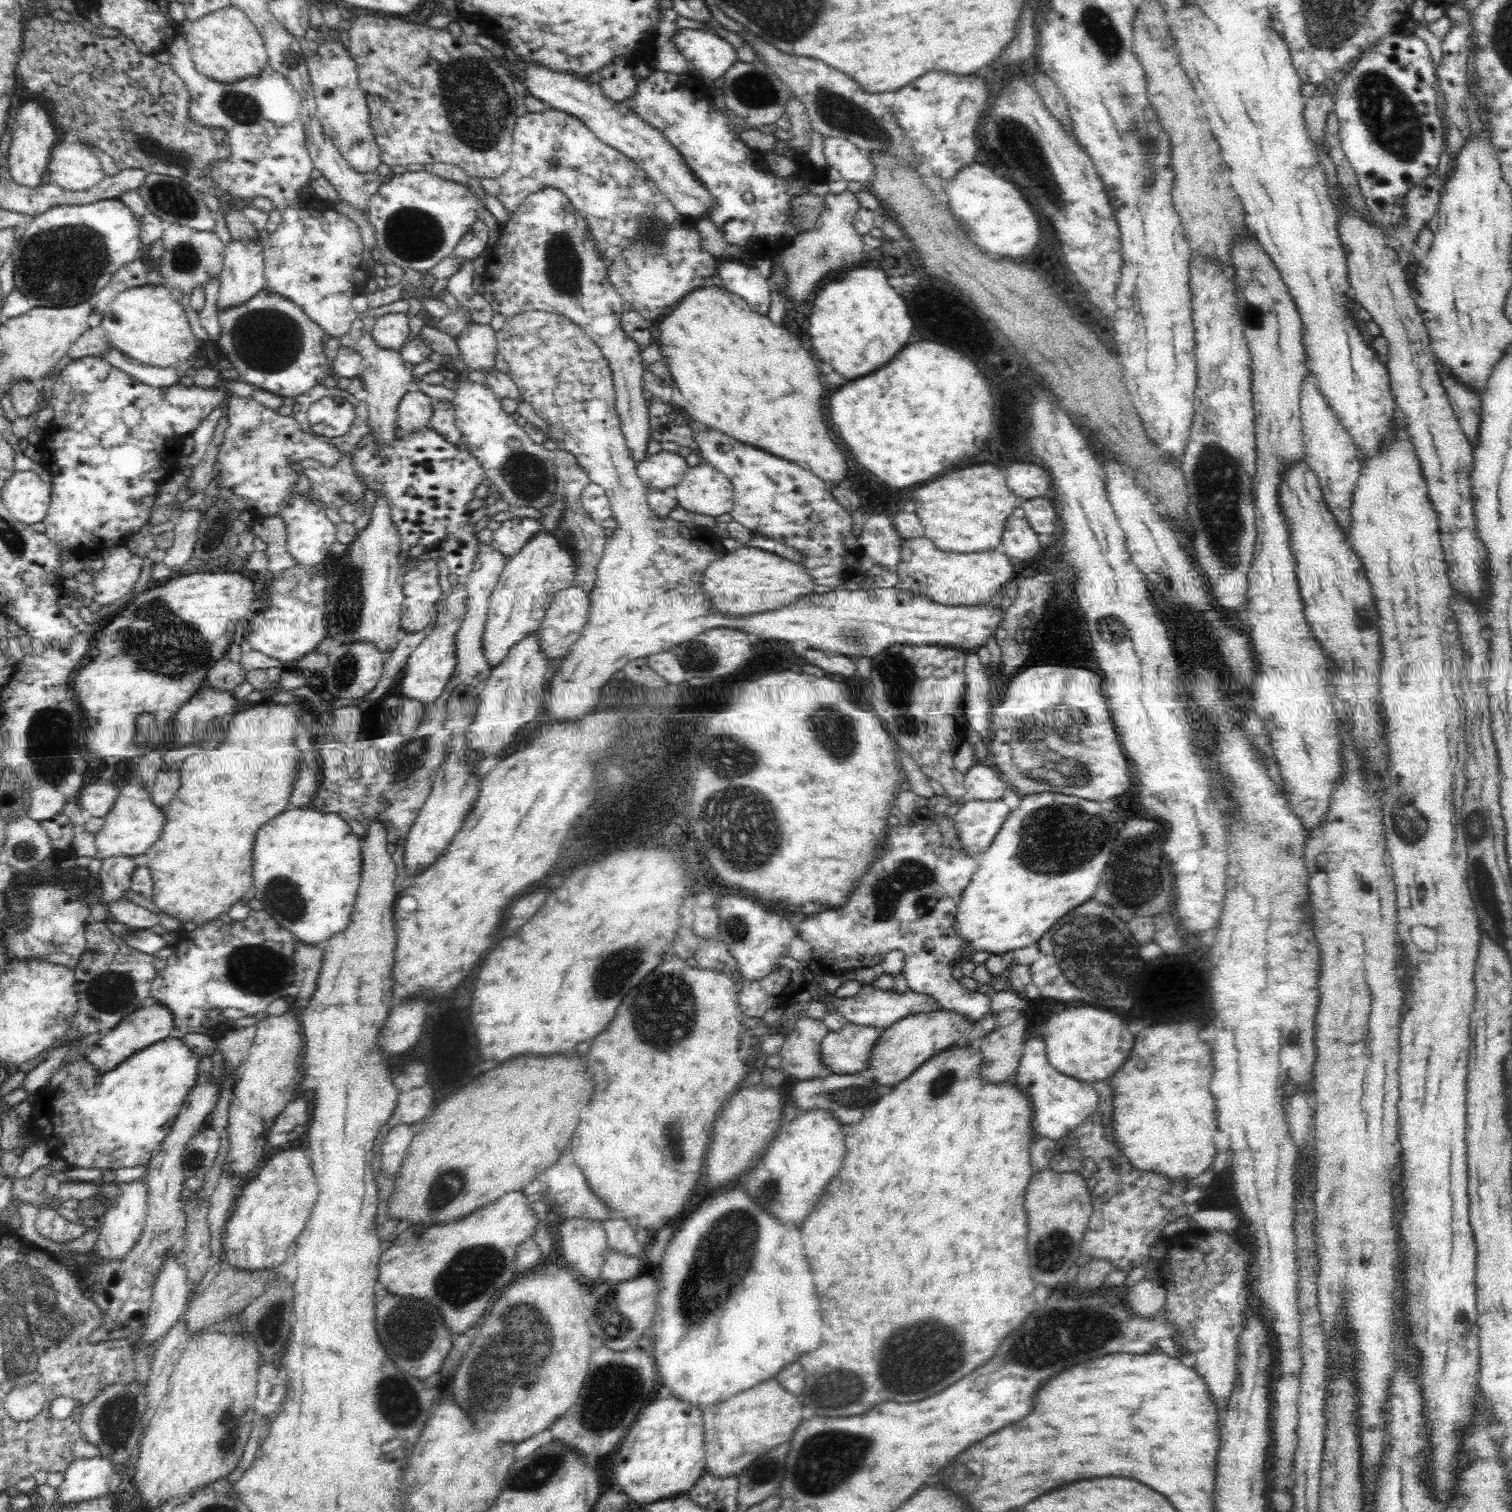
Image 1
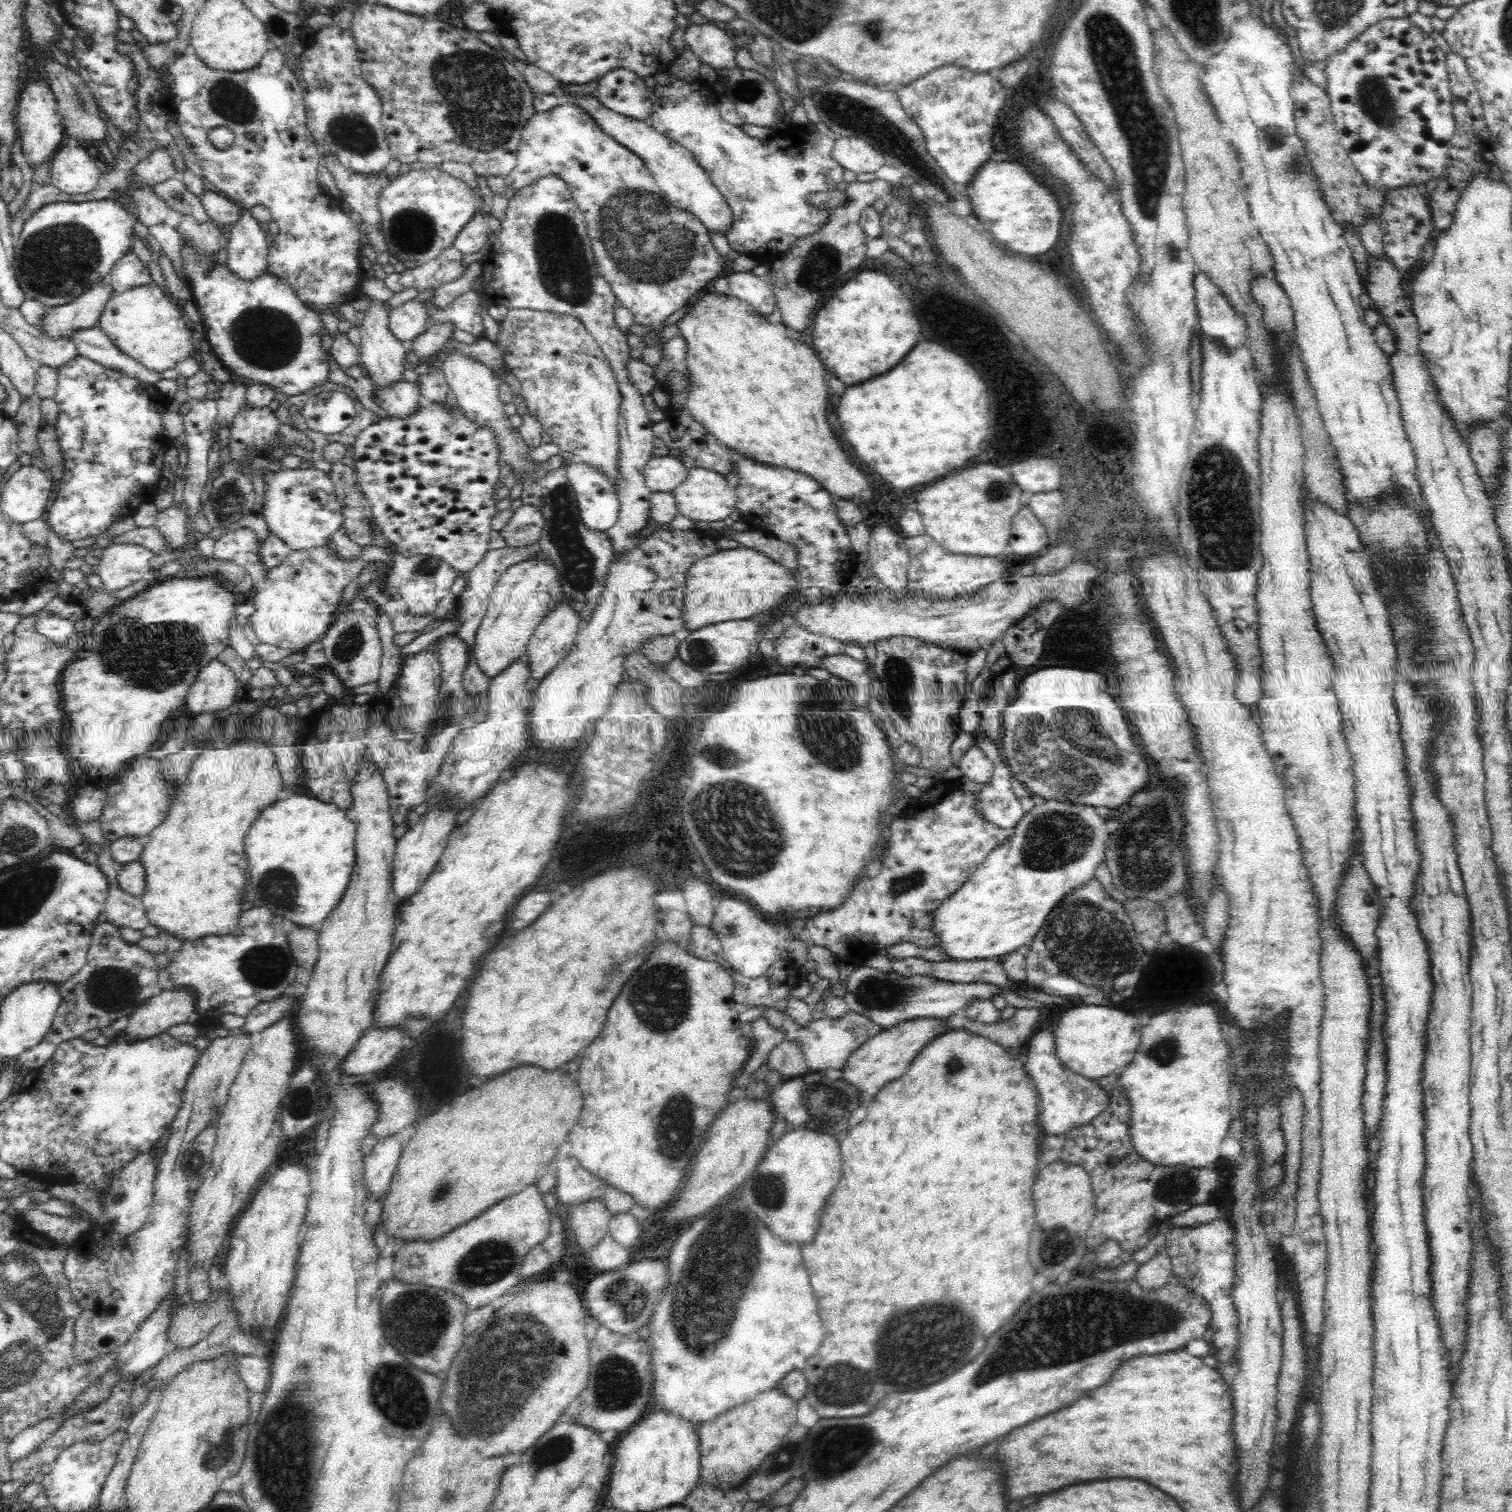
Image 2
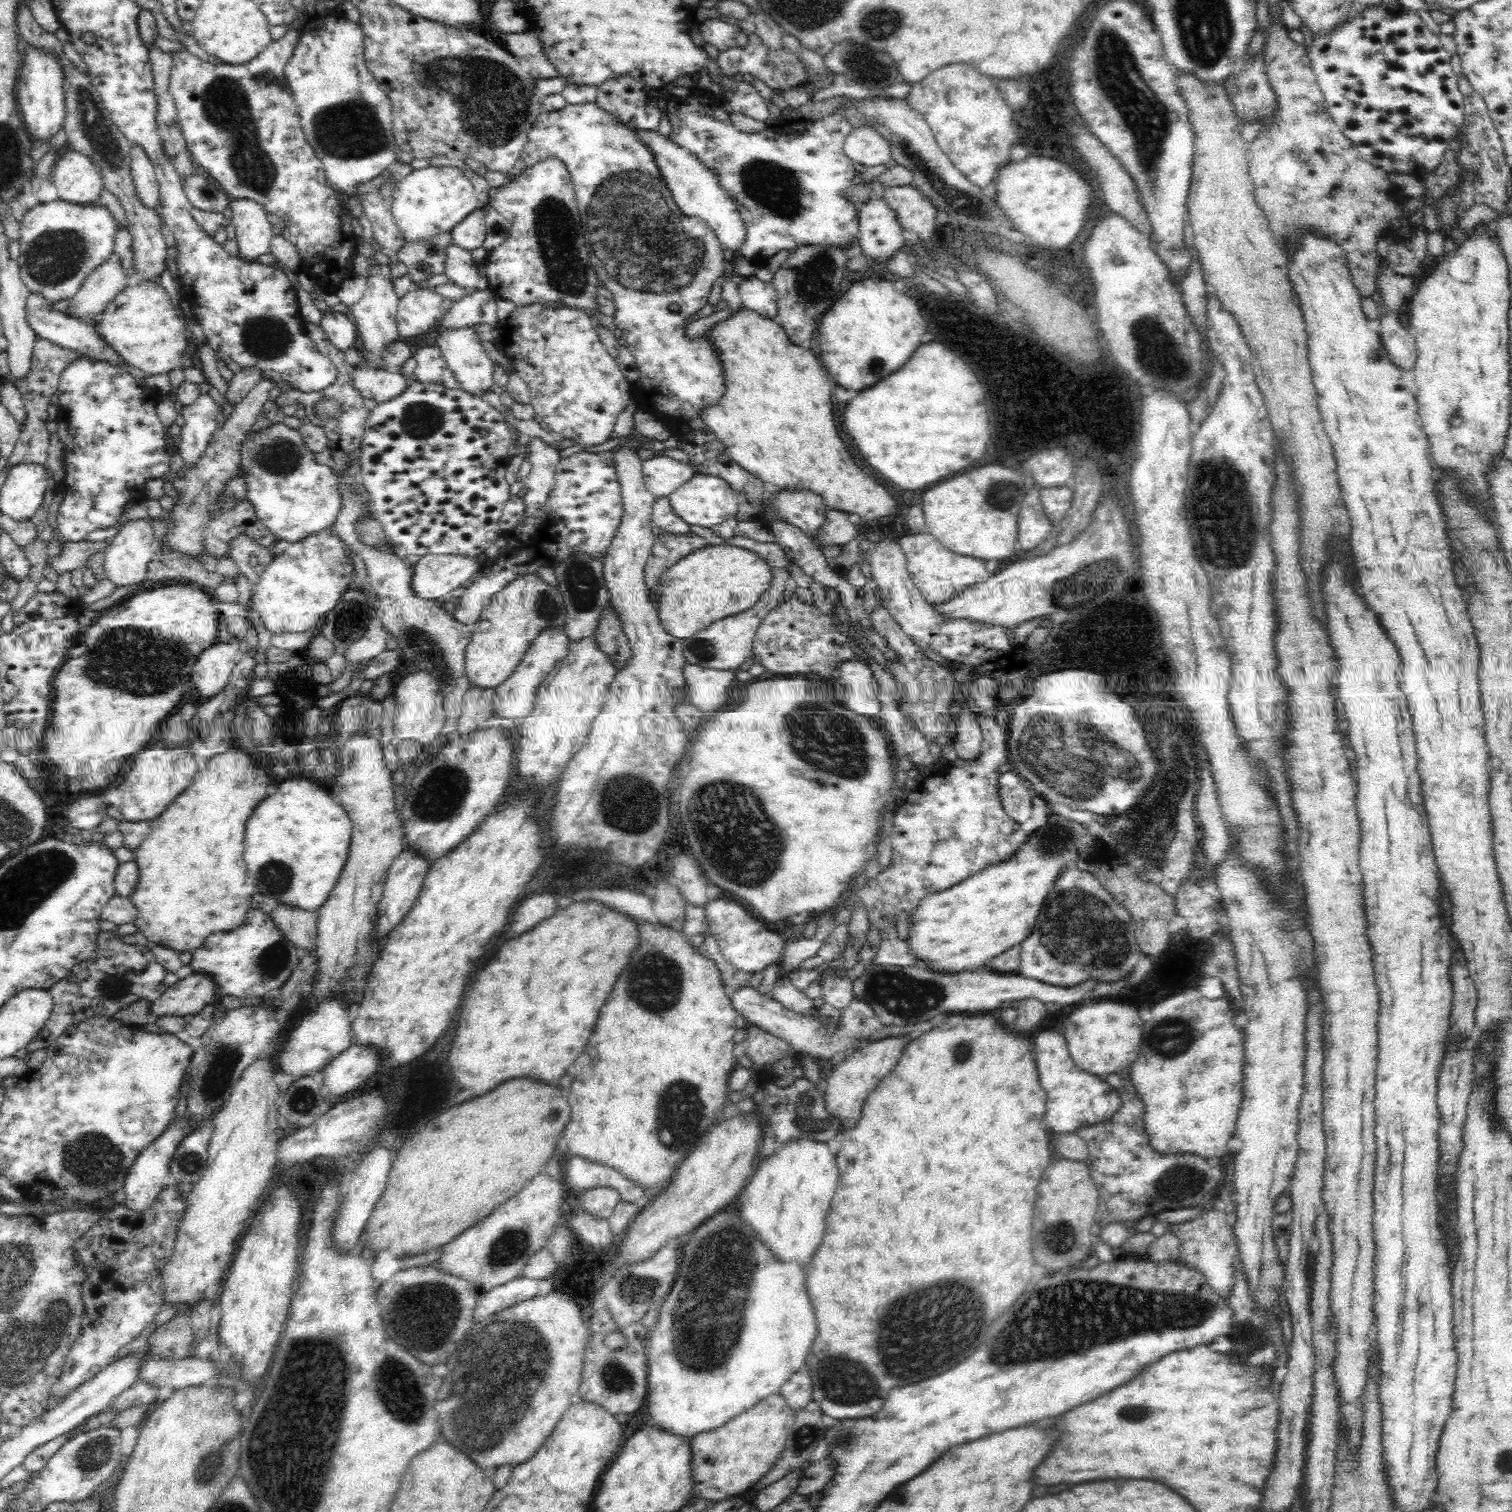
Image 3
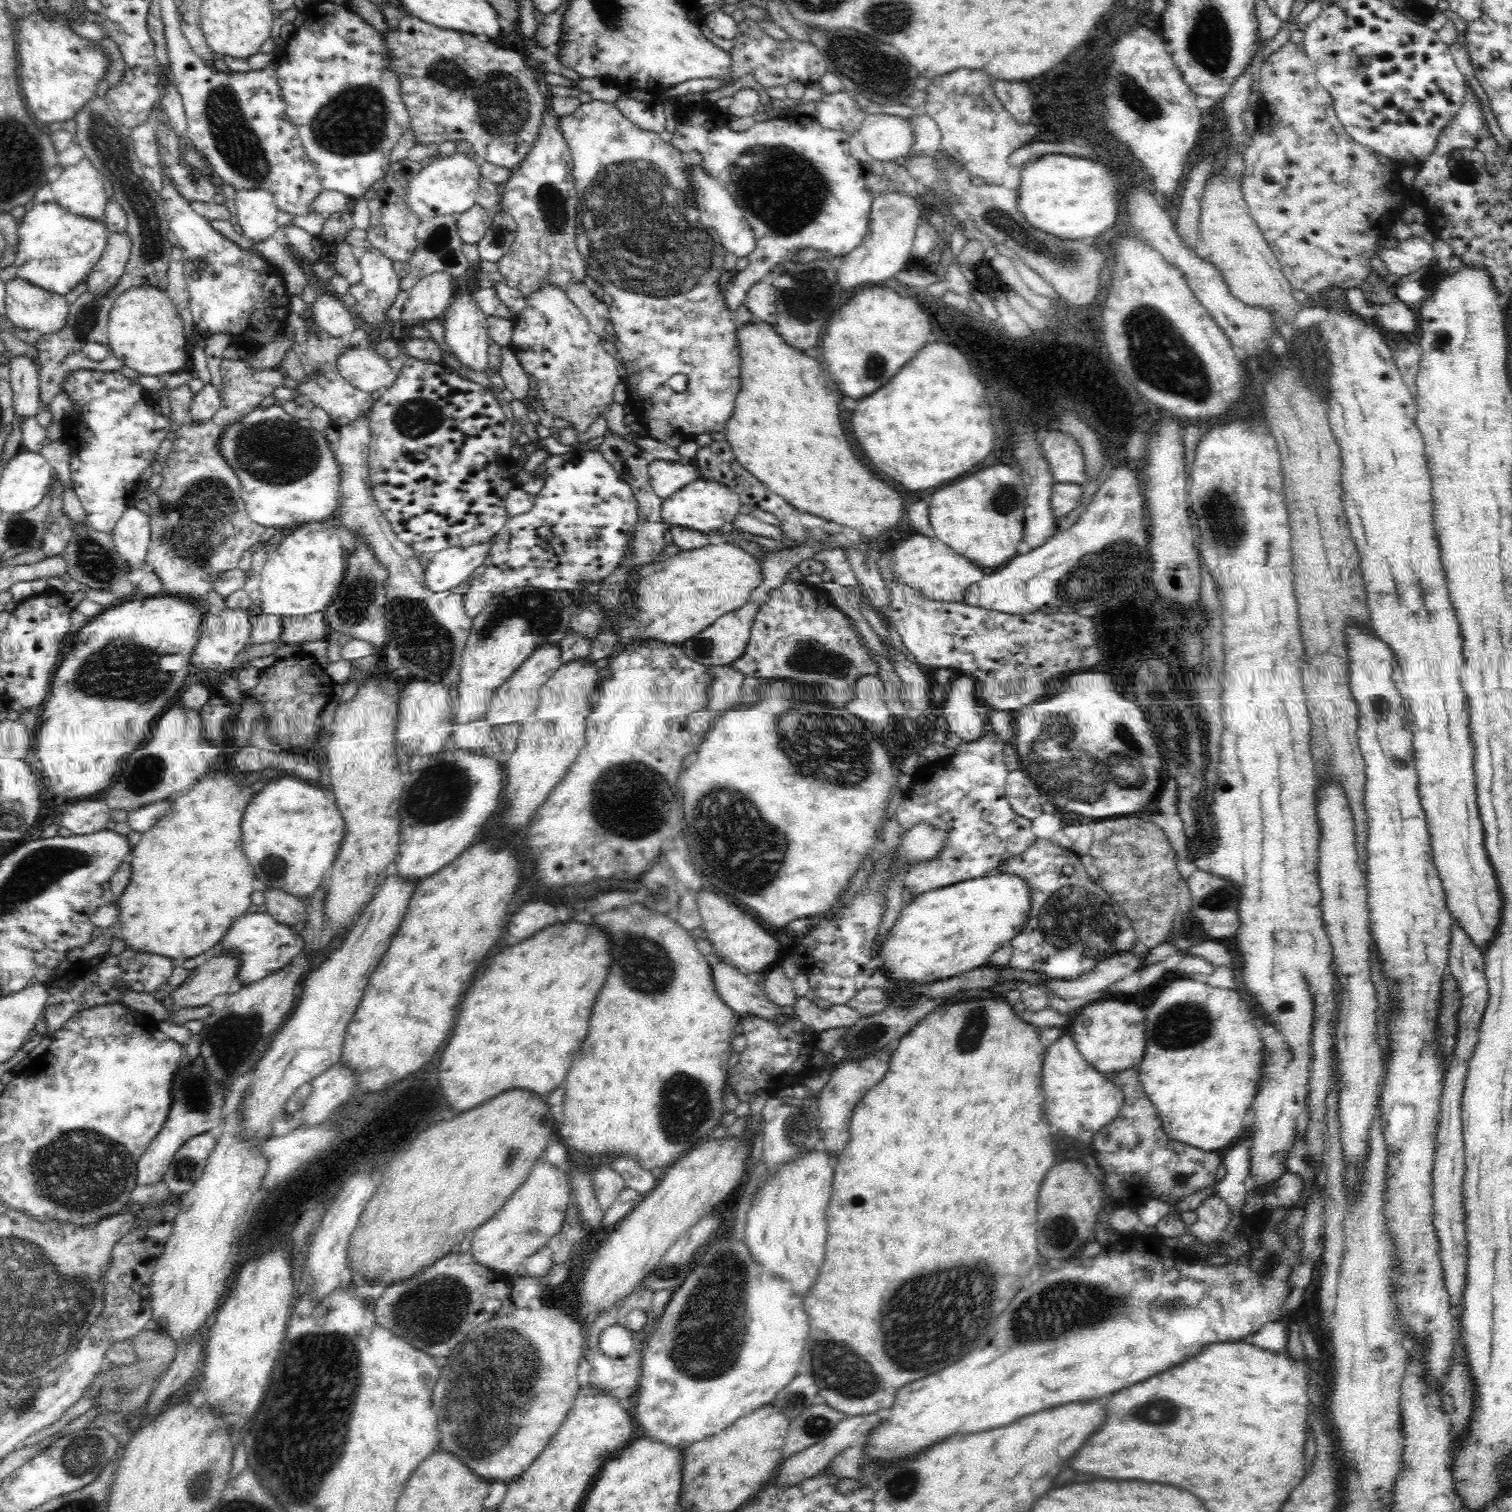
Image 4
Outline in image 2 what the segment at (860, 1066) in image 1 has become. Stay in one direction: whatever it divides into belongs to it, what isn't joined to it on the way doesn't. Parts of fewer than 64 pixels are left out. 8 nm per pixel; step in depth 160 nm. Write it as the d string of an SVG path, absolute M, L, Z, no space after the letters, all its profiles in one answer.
M764 1006L763 1014L764 1019L774 1029L786 1033L786 1040L798 1043L798 1047L802 1049L811 1072L824 1072L834 1068L842 1070L846 1066L846 1062L852 1052L884 1030L879 1024L872 1022L869 1018L851 1011L848 1011L848 1014L844 1014L844 1016L840 1016L838 1020L832 1020L828 1017L812 1020L806 1028L798 1026L787 1012L781 1013L778 1008Z

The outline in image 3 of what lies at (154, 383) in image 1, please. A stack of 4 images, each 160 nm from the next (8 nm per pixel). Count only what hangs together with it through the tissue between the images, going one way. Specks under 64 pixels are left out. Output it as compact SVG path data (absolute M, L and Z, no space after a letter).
M31 293L27 297L26 304L26 321L32 327L36 336L46 339L60 348L75 350L81 356L89 357L92 360L109 362L115 365L122 364L124 359L106 343L104 337L100 334L99 328L94 323L85 323L84 321L72 318L67 313L52 310L52 302L46 301L44 297Z

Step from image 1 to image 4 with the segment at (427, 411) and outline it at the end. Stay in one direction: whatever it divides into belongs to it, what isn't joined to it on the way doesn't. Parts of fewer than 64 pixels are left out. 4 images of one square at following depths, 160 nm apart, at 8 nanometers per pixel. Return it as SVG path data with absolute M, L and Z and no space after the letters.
M348 346L338 356L337 369L358 390L372 394L394 384L397 374L376 350Z

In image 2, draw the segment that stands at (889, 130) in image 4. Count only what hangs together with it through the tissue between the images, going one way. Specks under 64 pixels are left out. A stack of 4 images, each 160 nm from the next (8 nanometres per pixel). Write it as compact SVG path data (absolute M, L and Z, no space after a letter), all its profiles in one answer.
M842 136L836 139L832 158L842 168L856 175L876 173L885 164L884 157L878 154L868 142L853 136Z

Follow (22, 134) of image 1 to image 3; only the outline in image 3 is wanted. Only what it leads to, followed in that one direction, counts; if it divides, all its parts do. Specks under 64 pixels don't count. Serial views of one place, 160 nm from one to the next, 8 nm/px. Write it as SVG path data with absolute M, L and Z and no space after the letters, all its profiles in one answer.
M26 48L24 64L16 80L16 98L20 104L22 120L32 139L50 139L63 127L65 117L64 77L58 59L39 48Z

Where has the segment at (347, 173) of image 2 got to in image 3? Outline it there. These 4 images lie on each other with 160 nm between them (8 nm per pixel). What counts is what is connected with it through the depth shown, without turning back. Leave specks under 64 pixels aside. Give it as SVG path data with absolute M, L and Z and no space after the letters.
M396 160L382 174L361 184L354 192L358 194L357 199L361 202L364 216L372 225L374 240L386 256L398 252L406 244L392 217L390 192L394 190L395 184L408 176L410 170L412 167L409 164Z

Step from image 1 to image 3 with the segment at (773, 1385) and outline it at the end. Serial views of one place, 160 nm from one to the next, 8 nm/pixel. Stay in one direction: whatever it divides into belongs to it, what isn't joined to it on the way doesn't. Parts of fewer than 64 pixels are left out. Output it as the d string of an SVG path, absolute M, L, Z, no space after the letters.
M778 1393L760 1400L720 1428L700 1431L690 1438L692 1451L692 1497L724 1500L743 1496L753 1488L784 1451L788 1433L795 1423L795 1411Z

